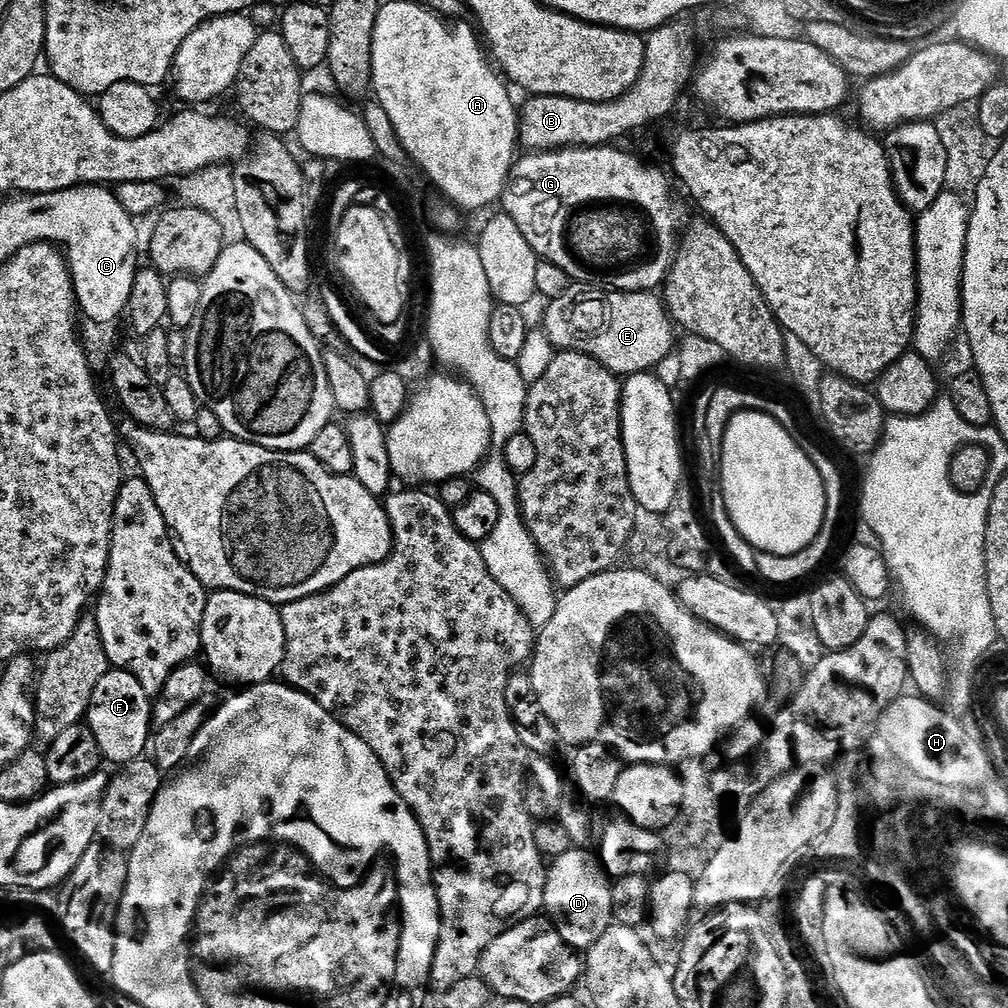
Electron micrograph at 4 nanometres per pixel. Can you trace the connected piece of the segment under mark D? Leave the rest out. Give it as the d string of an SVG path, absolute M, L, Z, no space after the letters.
M575 846L569 848L566 854L555 857L547 873L543 907L547 919L572 948L587 950L613 923L613 881L593 853L591 856L588 850Z

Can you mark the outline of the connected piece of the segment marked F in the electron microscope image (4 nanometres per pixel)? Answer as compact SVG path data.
M113 667L100 679L98 686L94 686L86 725L93 732L99 753L105 761L135 760L147 749L148 737L153 731L152 704L154 708L153 697L151 700L148 692L149 689L134 673L117 667Z

